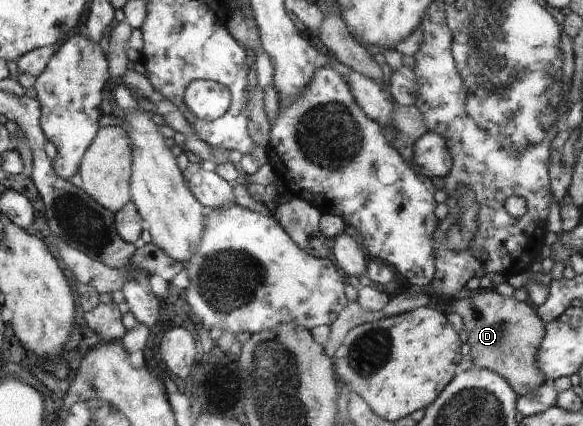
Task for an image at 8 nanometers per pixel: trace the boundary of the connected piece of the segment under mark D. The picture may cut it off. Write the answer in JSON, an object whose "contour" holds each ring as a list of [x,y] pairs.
{"contour":[[[497,291],[471,292],[473,296],[467,296],[461,300],[453,301],[453,310],[461,316],[464,324],[463,334],[466,335],[466,346],[472,358],[473,366],[478,369],[490,370],[504,377],[517,396],[527,394],[531,390],[537,390],[543,384],[543,373],[538,368],[538,356],[541,344],[543,344],[543,334],[546,334],[546,326],[543,326],[540,315],[535,312],[529,303],[517,301],[513,297],[499,296]]]}

